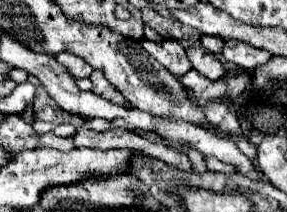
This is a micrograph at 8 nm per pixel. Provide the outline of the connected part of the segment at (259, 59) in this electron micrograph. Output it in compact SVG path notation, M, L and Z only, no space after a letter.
M225 41L221 53L223 53L225 61L229 61L241 69L253 69L253 67L269 61L269 53L265 53L265 49L257 49L253 45L245 45L241 41Z

